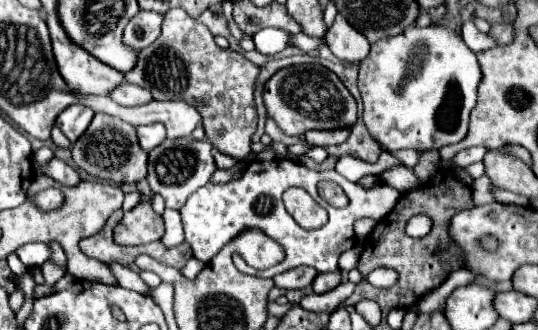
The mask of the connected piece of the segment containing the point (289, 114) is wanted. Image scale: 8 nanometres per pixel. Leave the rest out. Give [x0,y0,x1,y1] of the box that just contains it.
[264,64,356,136]

